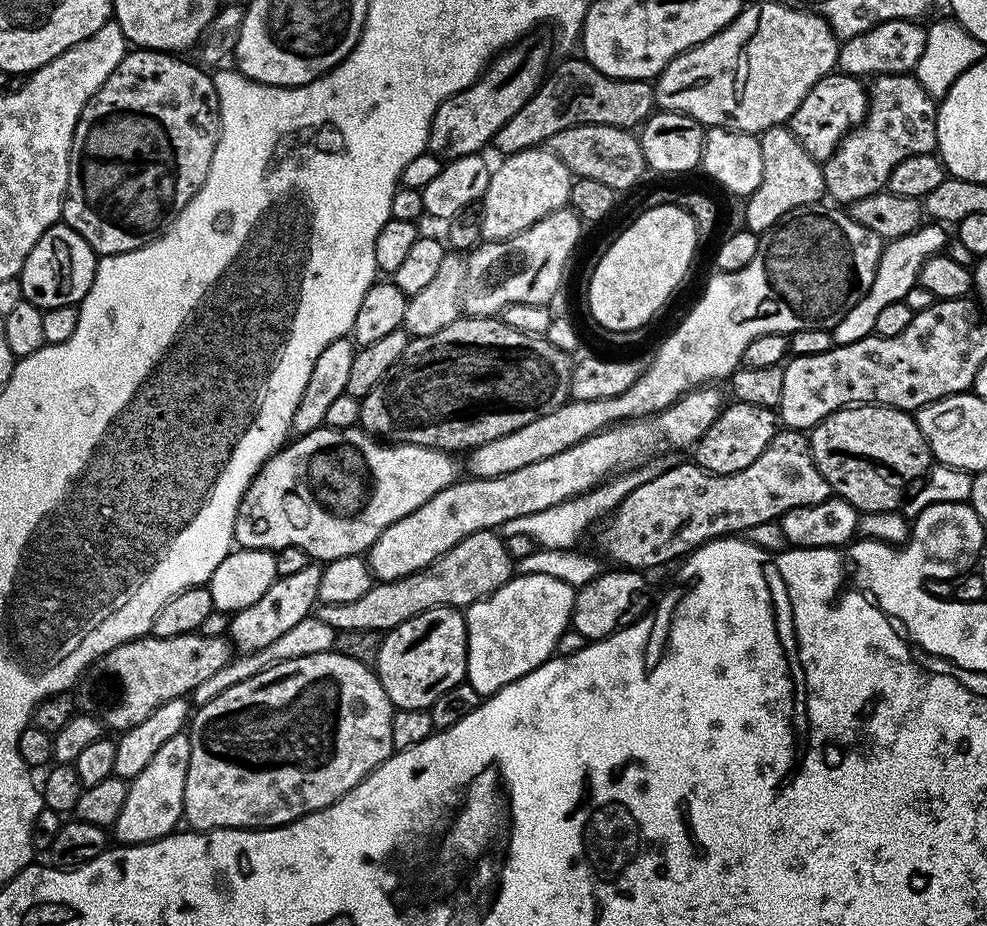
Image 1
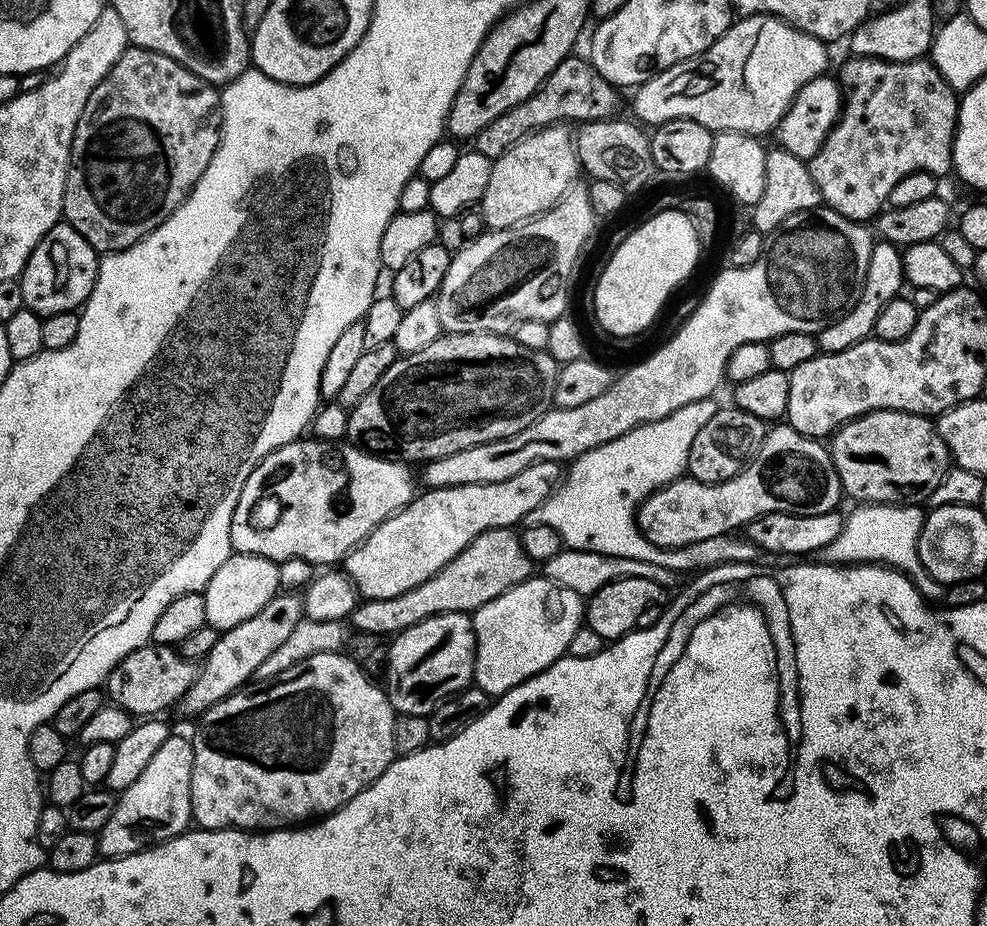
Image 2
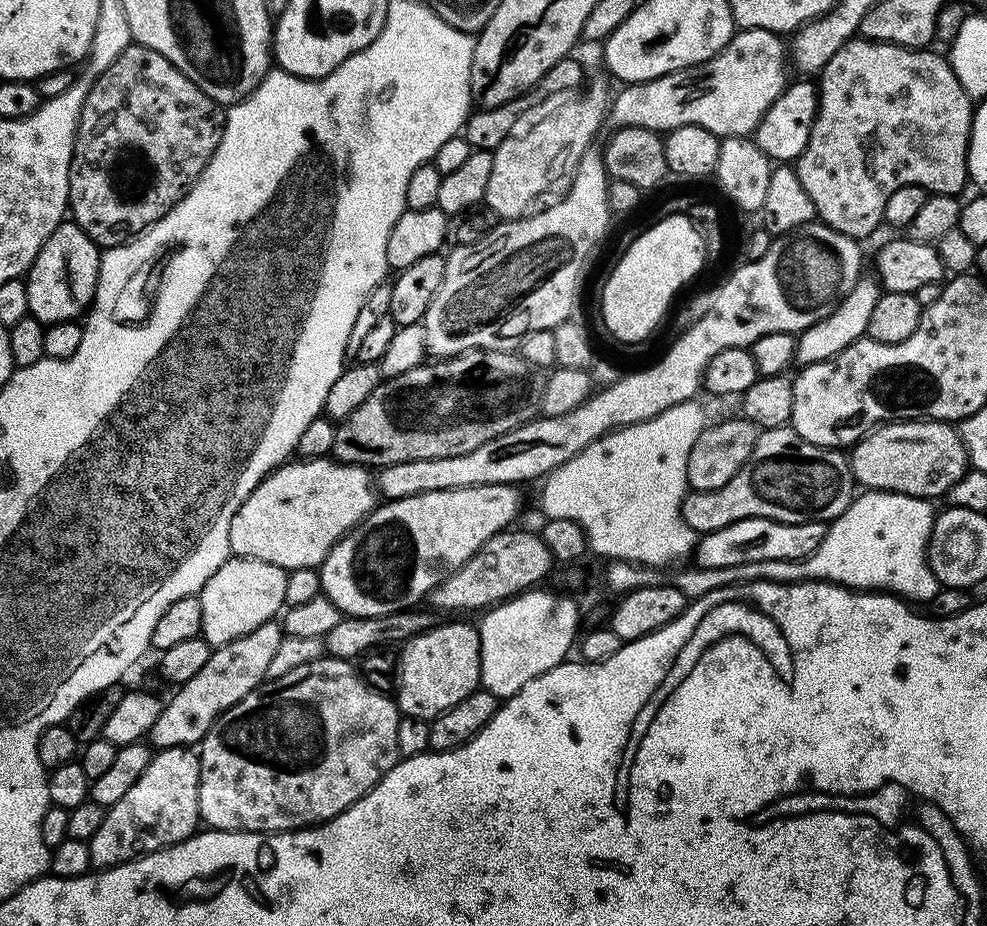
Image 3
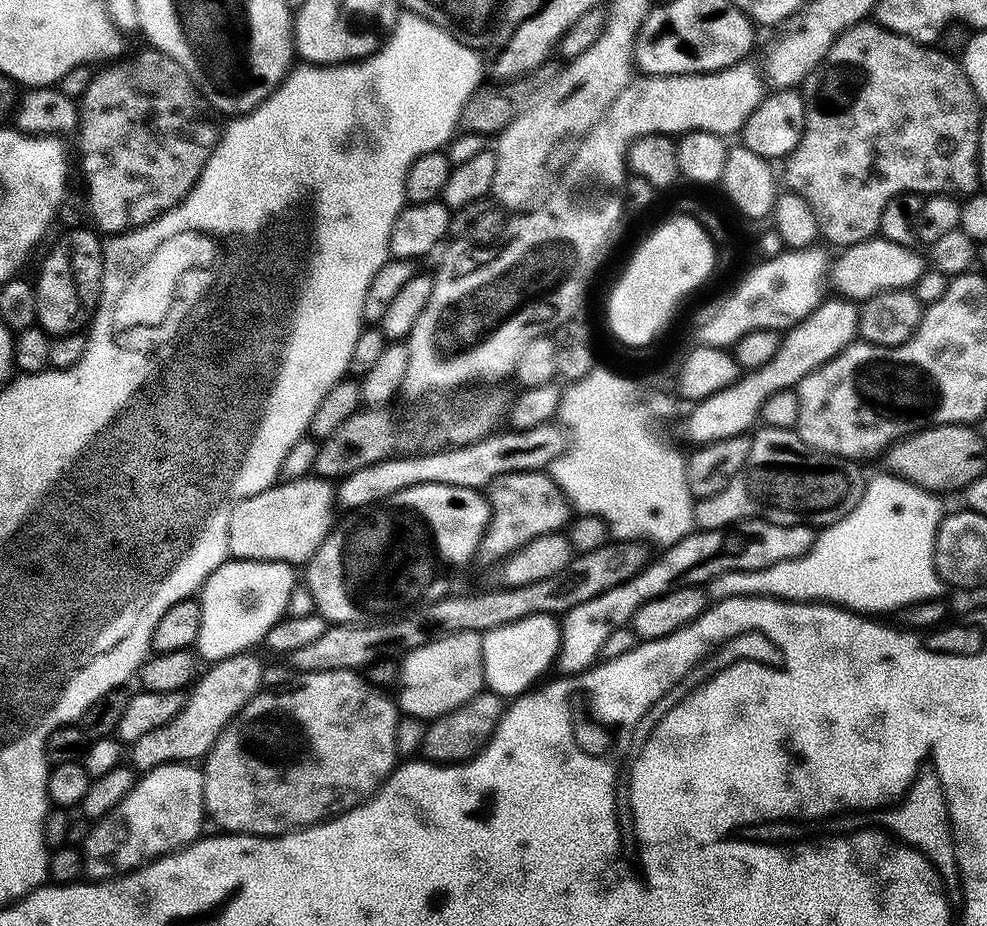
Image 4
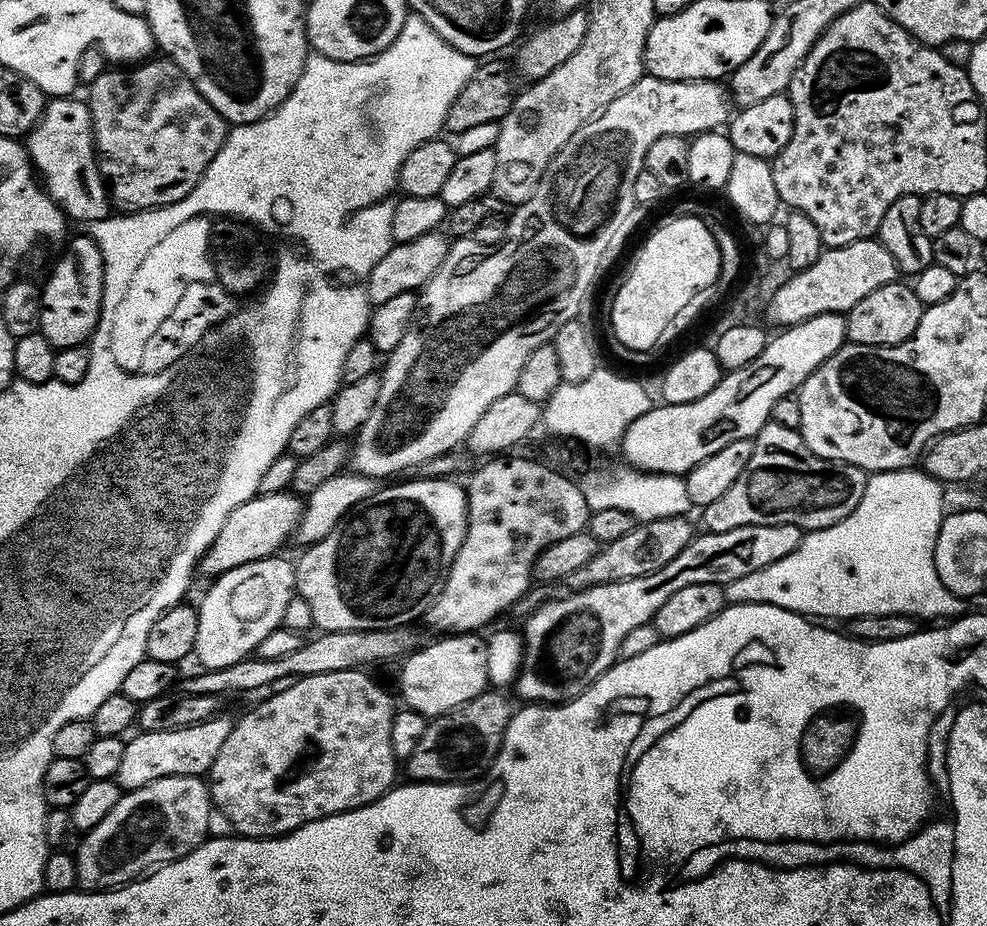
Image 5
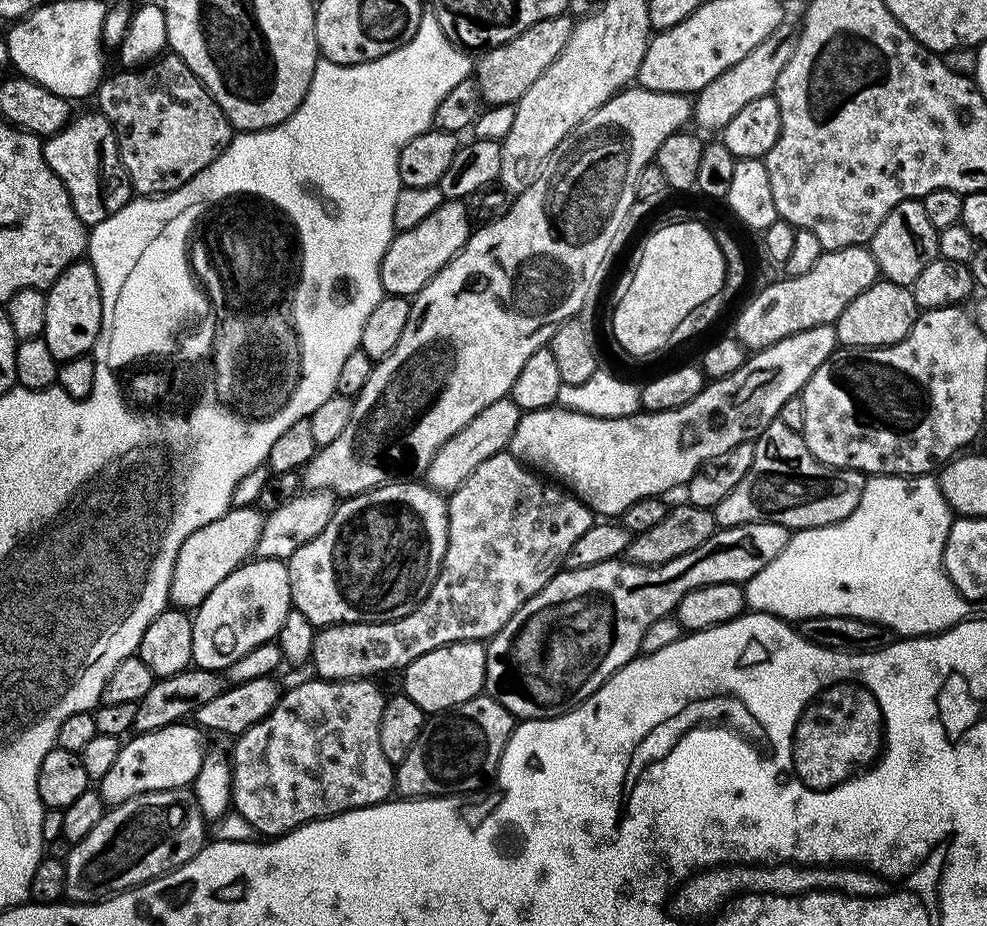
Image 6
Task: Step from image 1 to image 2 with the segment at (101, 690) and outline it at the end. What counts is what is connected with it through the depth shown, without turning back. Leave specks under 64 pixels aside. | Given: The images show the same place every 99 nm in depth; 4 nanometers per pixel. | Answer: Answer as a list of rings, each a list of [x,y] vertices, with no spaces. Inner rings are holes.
[[[143,644],[138,650],[126,654],[108,675],[106,696],[111,703],[126,710],[133,718],[156,718],[167,708],[179,705],[186,690],[194,686],[198,668],[171,644]]]

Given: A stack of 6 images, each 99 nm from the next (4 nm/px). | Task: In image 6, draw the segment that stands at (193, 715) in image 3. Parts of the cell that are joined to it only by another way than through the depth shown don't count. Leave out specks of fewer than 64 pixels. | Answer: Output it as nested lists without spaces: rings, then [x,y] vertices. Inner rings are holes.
[[[181,722],[125,739],[114,766],[110,766],[106,778],[98,781],[98,791],[105,805],[115,806],[154,790],[174,790],[195,785],[204,756],[210,751],[210,744],[204,741],[204,736],[205,729],[192,722]]]

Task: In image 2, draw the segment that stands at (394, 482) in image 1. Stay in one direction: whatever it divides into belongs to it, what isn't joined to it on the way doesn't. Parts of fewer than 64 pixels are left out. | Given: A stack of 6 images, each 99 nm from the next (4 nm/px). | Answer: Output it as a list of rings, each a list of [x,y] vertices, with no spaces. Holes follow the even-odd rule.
[[[301,438],[291,440],[286,446],[274,450],[246,478],[246,486],[242,486],[242,494],[238,498],[238,506],[234,506],[234,514],[230,522],[230,542],[232,551],[245,556],[261,556],[267,560],[289,560],[290,558],[302,558],[306,562],[317,566],[332,566],[335,562],[343,561],[344,557],[352,551],[356,545],[363,542],[366,537],[376,529],[386,518],[390,518],[394,513],[400,512],[417,495],[418,487],[412,481],[412,472],[407,463],[396,458],[385,458],[378,456],[374,452],[366,452],[362,448],[357,448],[351,442],[333,442],[331,440],[318,440],[315,438]]]

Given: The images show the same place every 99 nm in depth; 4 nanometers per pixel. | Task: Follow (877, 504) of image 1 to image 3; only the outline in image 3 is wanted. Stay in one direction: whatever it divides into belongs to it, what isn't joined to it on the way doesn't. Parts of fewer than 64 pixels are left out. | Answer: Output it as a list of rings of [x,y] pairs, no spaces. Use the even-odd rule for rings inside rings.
[[[898,420],[880,425],[862,437],[850,449],[852,478],[861,489],[874,492],[897,492],[914,498],[928,500],[932,496],[943,497],[970,471],[968,451],[959,431],[951,423],[942,420]]]

